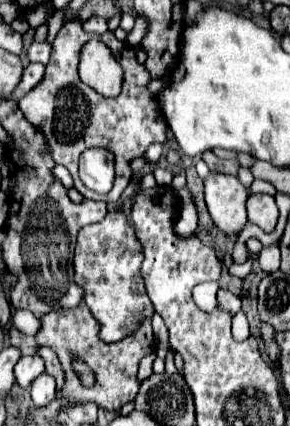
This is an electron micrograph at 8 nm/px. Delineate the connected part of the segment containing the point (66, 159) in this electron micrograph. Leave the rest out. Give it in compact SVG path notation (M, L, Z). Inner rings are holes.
M74 17L62 25L62 29L58 31L58 35L54 39L44 79L28 95L24 95L18 101L24 117L46 135L54 161L64 165L72 173L74 187L84 197L94 199L94 201L104 201L104 203L118 201L118 197L122 195L122 191L126 189L126 185L130 183L130 177L132 177L128 163L132 159L140 157L148 149L150 143L154 143L154 141L166 143L166 133L164 133L166 121L164 121L164 115L160 113L156 97L152 97L146 89L148 81L150 81L148 71L136 61L134 49L120 43L112 35L112 31L106 31L104 35L84 31L82 21L78 17ZM90 39L104 41L112 49L112 53L116 55L116 59L120 61L120 65L124 69L122 93L114 99L106 99L106 97L98 95L94 89L84 87L84 83L78 79L78 53L80 53L82 45ZM90 147L102 147L102 149L110 151L116 159L114 187L106 195L98 195L98 193L90 191L88 187L84 187L84 183L78 177L78 157L84 149L90 149Z

